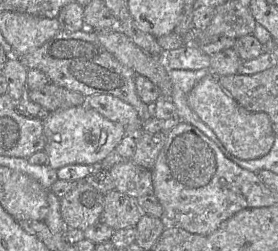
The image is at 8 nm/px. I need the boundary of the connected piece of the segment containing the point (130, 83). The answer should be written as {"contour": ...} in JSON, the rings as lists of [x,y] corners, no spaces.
{"contour":[[[83,28],[76,32],[59,31],[41,47],[20,57],[19,59],[27,69],[37,69],[46,74],[50,83],[66,88],[70,91],[79,92],[86,98],[97,94],[116,96],[122,101],[132,105],[143,122],[150,119],[152,117],[152,107],[144,103],[136,91],[136,72],[123,65],[111,53],[109,53],[99,42],[96,32],[97,31],[92,31],[87,28]]]}

